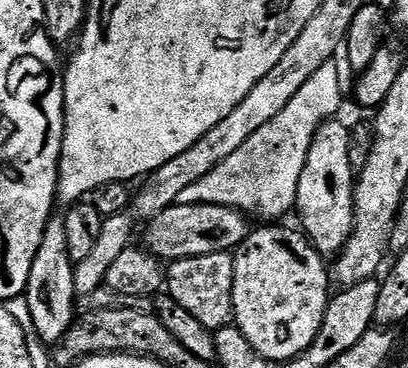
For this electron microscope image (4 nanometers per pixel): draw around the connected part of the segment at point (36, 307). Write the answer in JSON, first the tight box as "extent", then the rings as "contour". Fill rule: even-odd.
{"extent":[26,219,78,343],"contour":[[[53,219],[49,221],[46,231],[42,235],[38,255],[34,255],[34,263],[30,267],[30,279],[26,290],[28,317],[32,320],[32,325],[42,340],[55,343],[64,338],[78,313],[76,294],[74,262],[69,259],[66,251],[66,227],[63,220]]]}

